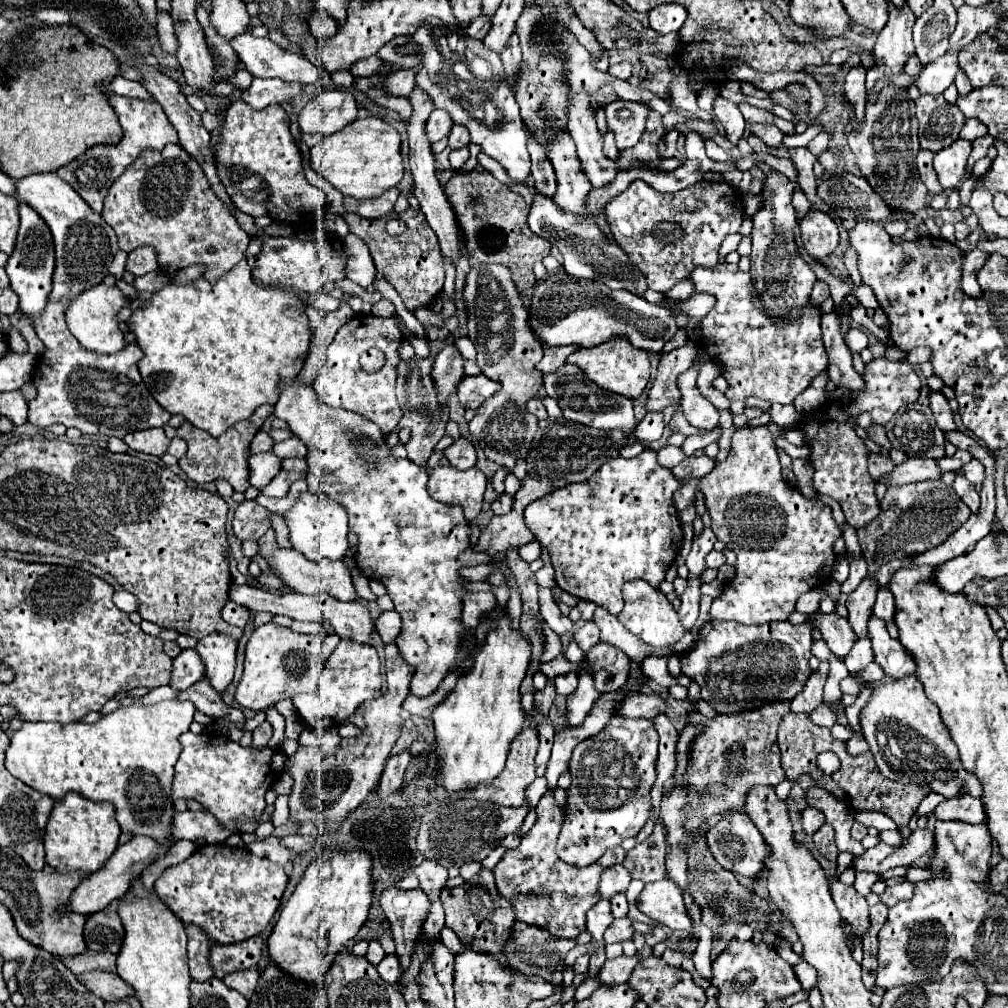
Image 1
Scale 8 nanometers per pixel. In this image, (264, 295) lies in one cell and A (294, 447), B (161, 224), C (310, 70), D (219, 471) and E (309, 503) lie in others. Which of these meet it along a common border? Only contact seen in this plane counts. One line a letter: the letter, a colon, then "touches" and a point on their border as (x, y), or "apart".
A: apart
B: touches (224, 273)
C: apart
D: touches (227, 428)
E: apart

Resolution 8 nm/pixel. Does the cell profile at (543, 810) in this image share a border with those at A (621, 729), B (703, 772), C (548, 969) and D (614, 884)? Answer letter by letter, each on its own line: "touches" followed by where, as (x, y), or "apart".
A: touches (569, 862)
B: apart
C: touches (545, 929)
D: touches (600, 875)

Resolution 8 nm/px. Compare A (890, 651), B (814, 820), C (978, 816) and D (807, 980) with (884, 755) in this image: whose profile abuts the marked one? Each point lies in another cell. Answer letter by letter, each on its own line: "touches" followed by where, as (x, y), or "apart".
A: touches (904, 676)
B: apart
C: touches (963, 795)
D: apart

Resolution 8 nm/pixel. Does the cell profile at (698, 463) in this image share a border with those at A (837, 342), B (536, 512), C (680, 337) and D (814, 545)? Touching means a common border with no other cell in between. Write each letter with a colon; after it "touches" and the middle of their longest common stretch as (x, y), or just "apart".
A: apart
B: touches (673, 475)
C: apart
D: touches (699, 477)

